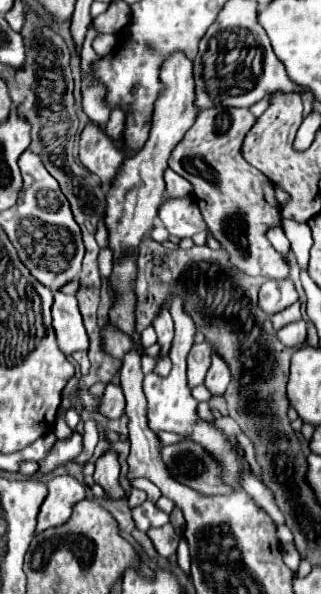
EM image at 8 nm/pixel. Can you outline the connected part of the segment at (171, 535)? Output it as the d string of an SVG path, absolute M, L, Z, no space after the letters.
M166 524L166 526L160 526L160 528L150 528L146 534L152 540L152 544L154 544L154 548L160 556L168 558L170 554L176 552L180 536L178 536L178 532L174 530L172 524Z

